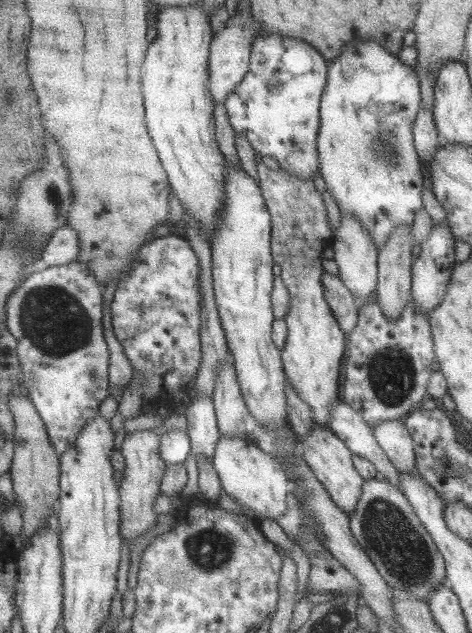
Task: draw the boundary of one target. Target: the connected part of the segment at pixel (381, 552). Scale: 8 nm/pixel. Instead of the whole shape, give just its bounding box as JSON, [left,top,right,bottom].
[350,478,447,603]

